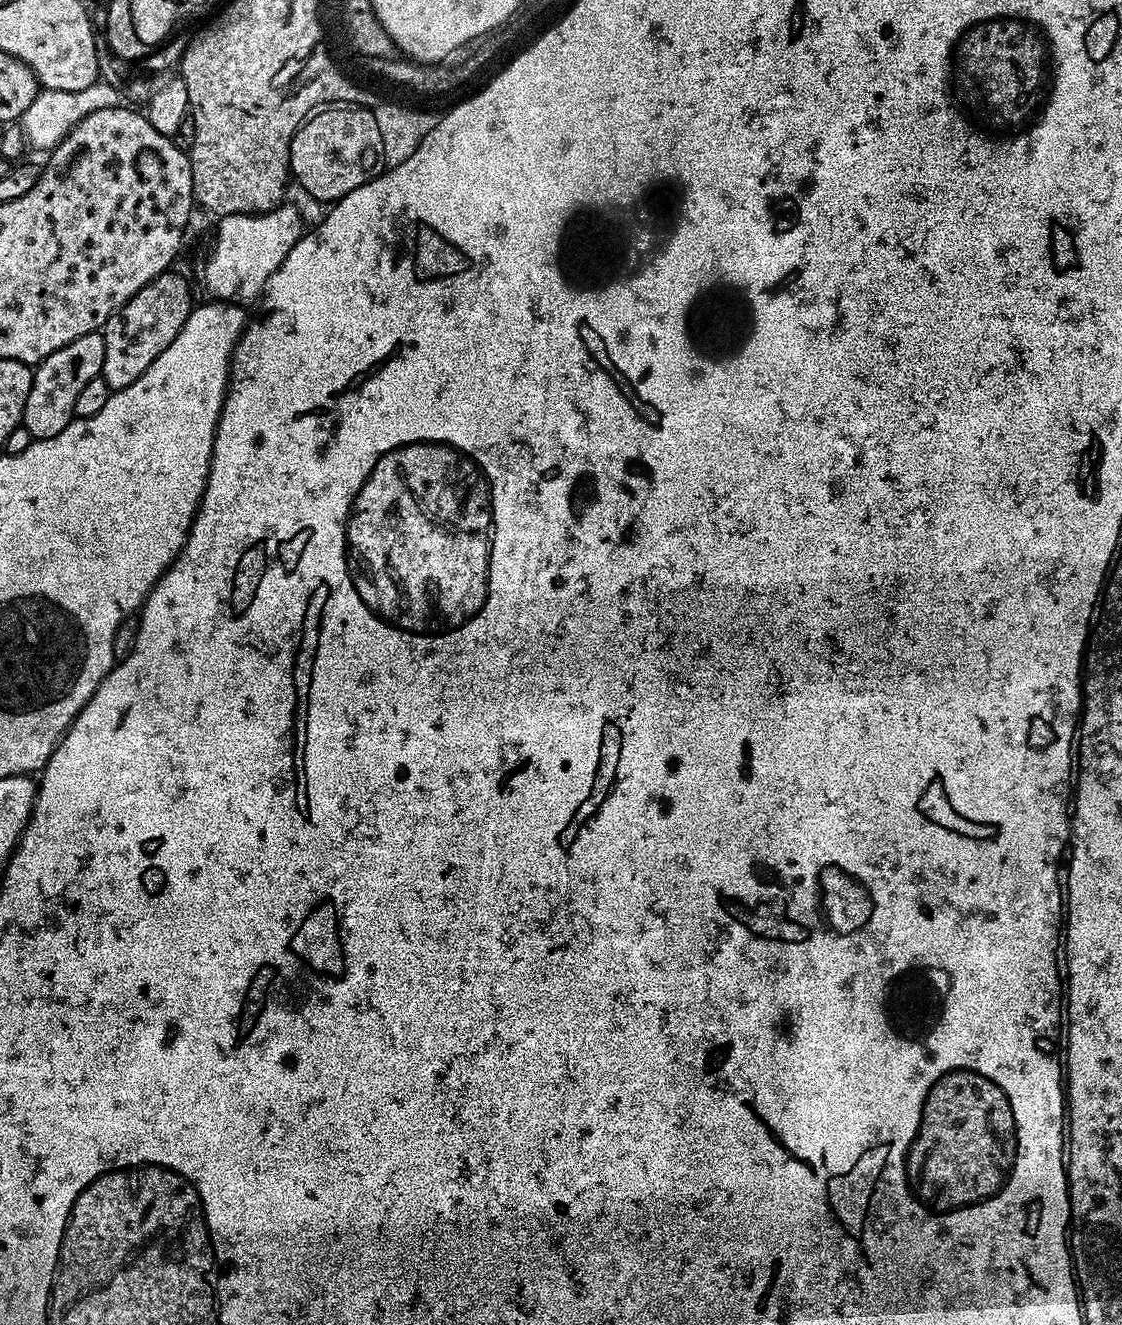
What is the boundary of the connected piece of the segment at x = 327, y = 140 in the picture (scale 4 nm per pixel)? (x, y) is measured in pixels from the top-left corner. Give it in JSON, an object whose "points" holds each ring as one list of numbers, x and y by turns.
{"points":[[328,106,308,117,294,135,288,151,288,166,291,175,316,200,335,202,342,199,350,190,358,190,366,182,379,176,385,167,382,137,372,108,355,106]]}

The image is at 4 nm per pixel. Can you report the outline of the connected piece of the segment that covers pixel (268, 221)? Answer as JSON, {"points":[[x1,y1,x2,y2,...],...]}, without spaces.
{"points":[[285,202,279,208,255,216,234,214,219,217,216,241,204,264,204,284,213,301,247,305,247,300,261,299,268,279,282,266,286,254,300,241,300,212]]}

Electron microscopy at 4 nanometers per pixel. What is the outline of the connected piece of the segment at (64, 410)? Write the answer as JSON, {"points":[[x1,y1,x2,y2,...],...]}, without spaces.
{"points":[[91,332,66,346,62,350,54,350,42,363,35,365,32,373,30,394,26,398,22,426,30,430,33,440,54,438,66,430,66,426,74,417,74,401,85,388,86,382,100,375,104,361,104,338,100,332]]}

